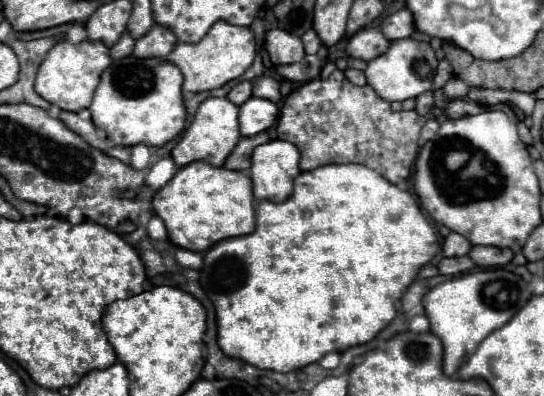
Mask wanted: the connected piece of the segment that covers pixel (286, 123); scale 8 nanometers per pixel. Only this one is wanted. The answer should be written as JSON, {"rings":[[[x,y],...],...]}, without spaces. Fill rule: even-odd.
{"rings":[[[334,70],[328,80],[310,80],[296,88],[292,94],[286,96],[278,120],[278,138],[292,142],[300,150],[300,170],[314,170],[318,166],[326,164],[366,164],[368,168],[374,168],[378,174],[386,176],[392,184],[400,184],[410,178],[416,156],[418,156],[418,136],[422,126],[426,124],[426,116],[420,116],[416,110],[402,110],[394,112],[390,108],[390,102],[382,100],[368,84],[366,86],[354,86],[344,72]]]}

